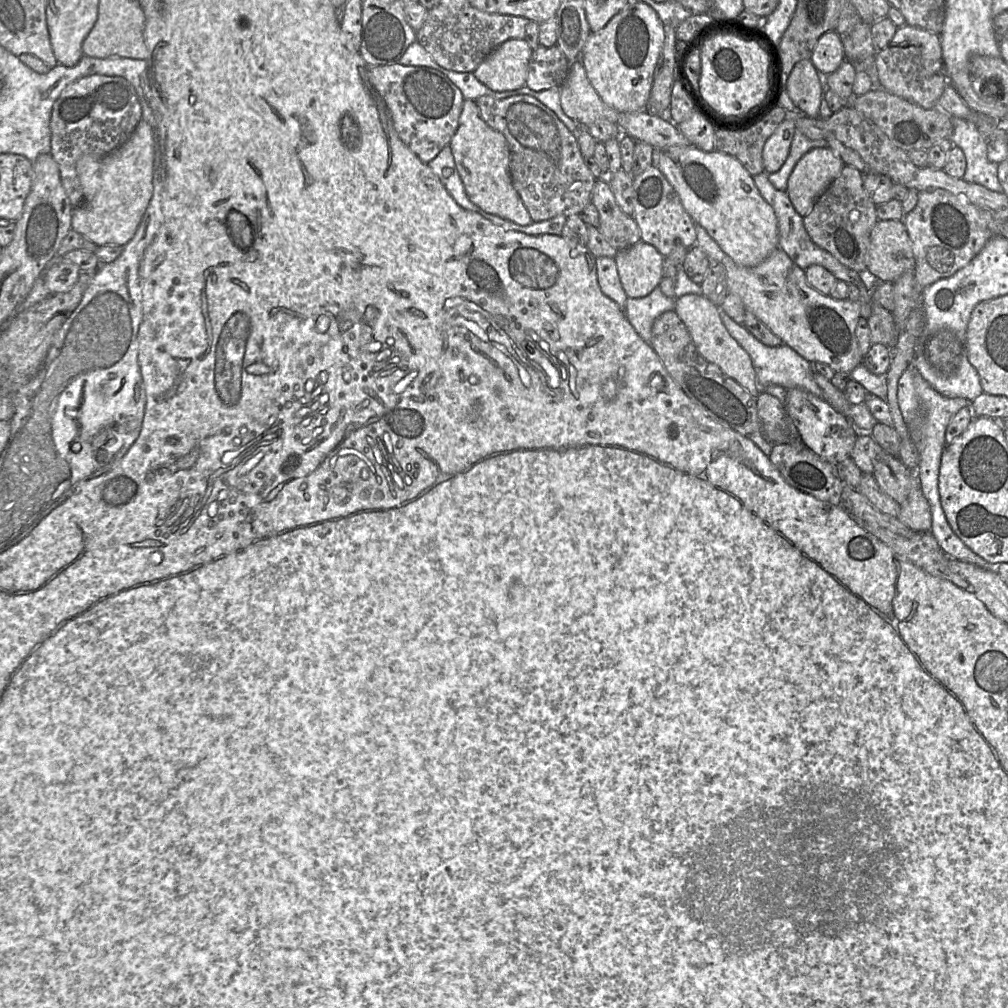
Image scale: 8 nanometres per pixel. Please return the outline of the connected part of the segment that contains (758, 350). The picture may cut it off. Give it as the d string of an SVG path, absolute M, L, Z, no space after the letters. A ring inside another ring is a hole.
M720 309L719 313L729 334L751 357L760 390L764 390L770 385L779 385L786 389L802 388L823 399L823 392L814 380L813 366L809 361L788 345L770 347L762 344L743 325L736 323L724 311Z

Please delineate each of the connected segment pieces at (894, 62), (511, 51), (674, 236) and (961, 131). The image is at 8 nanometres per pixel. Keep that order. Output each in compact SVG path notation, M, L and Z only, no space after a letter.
M905 23L875 55L879 87L925 109L934 108L947 84L940 36Z
M509 39L485 58L473 74L496 92L520 89L526 85L532 51L525 39Z
M650 166L632 179L632 183L634 188L633 219L639 227L643 242L654 246L664 257L672 253L677 245L688 249L697 246L695 223L684 209L673 186L658 168Z
M952 117L950 140L964 152L966 171L963 180L1003 193L998 179L998 164L987 157L987 140L974 120Z

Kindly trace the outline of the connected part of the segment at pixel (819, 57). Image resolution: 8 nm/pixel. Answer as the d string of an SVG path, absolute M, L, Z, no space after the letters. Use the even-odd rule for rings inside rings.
M836 31L823 34L811 56L811 62L818 71L828 75L838 69L845 60L842 40Z

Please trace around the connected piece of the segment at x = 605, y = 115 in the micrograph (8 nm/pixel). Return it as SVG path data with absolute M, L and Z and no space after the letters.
M581 60L570 64L570 70L561 90L561 106L564 113L579 124L589 127L596 121L619 121L619 112L600 98L589 82Z

